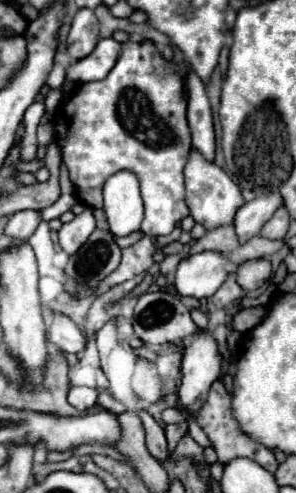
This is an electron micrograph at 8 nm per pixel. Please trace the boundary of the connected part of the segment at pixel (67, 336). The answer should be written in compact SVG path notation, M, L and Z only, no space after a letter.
M54 314L52 326L48 328L48 340L56 344L60 350L66 350L72 354L82 352L86 346L86 338L78 330L78 326L68 316L62 316L62 314Z

